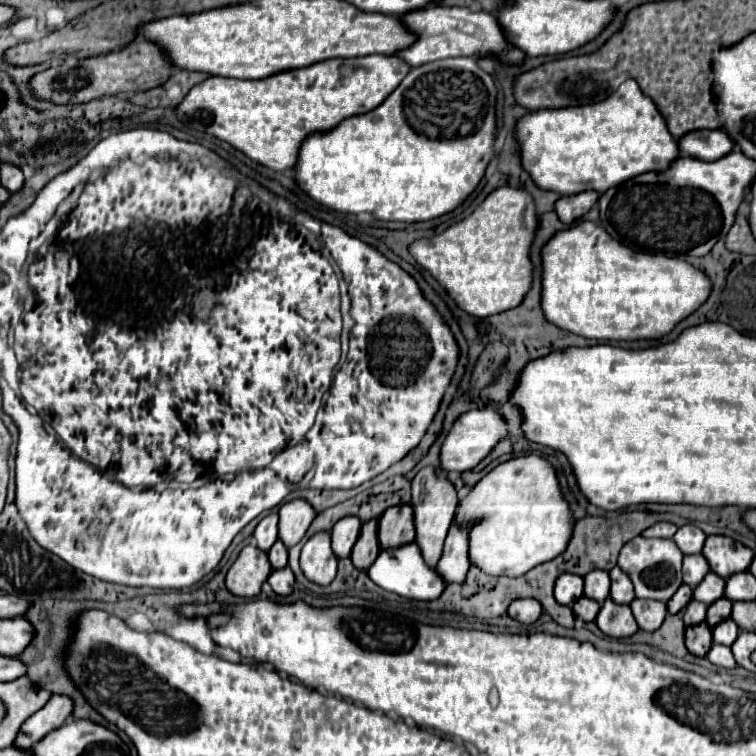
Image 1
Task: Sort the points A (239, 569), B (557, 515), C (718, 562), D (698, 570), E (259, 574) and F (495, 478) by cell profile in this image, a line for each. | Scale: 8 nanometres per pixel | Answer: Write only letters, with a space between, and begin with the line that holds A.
A E
B F
C
D

